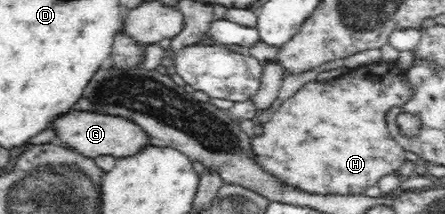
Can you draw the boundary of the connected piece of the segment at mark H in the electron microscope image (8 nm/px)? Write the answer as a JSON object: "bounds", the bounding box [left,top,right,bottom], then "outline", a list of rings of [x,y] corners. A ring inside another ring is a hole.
{"bounds":[251,59,415,194],"outline":[[[379,59],[354,69],[349,68],[338,77],[338,81],[316,80],[306,83],[262,124],[263,133],[252,137],[251,145],[258,166],[277,176],[281,183],[287,183],[309,194],[361,194],[369,186],[375,186],[379,178],[396,172],[406,161],[406,151],[393,141],[387,131],[385,112],[391,106],[403,106],[413,98],[415,87],[407,77],[407,71],[401,67],[399,59]]]}

